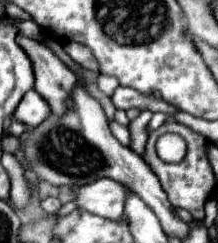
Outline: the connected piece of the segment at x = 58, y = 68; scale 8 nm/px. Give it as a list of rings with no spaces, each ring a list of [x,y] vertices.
[[[22,33],[16,35],[16,43],[26,51],[34,69],[34,89],[50,101],[50,109],[54,115],[62,111],[62,103],[66,95],[70,95],[70,87],[74,87],[74,73],[58,59],[58,55],[44,43],[30,39]]]

